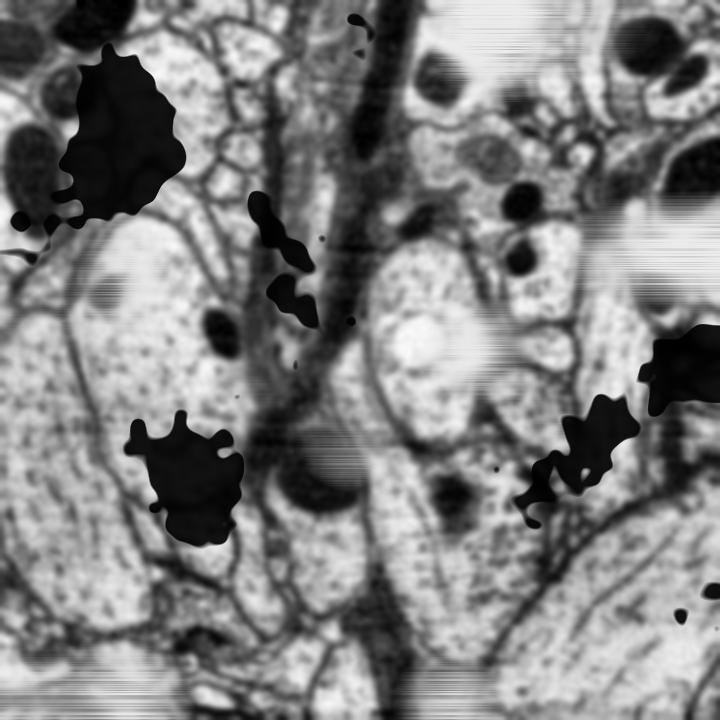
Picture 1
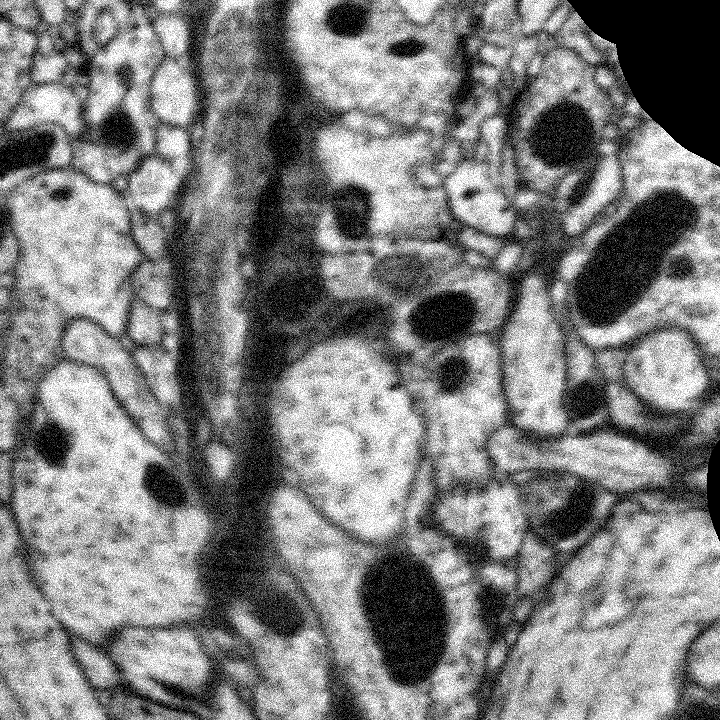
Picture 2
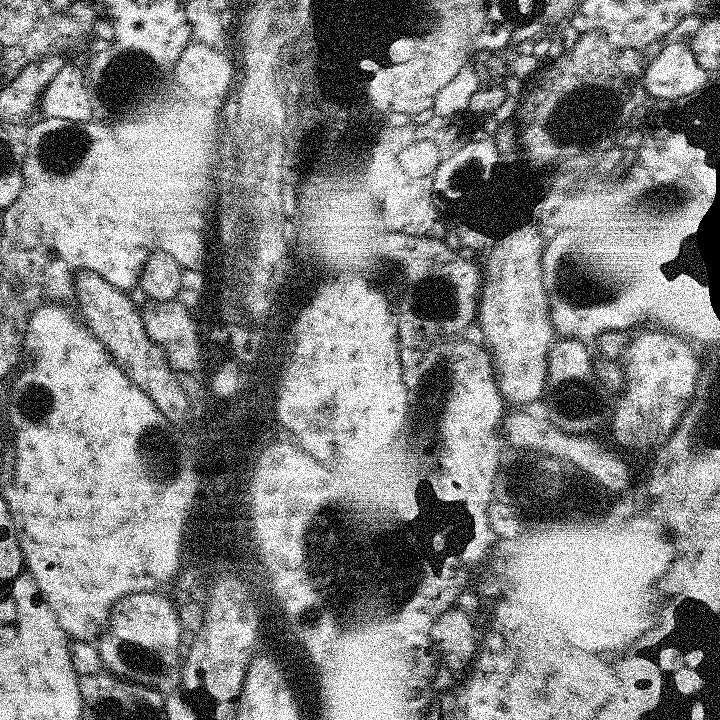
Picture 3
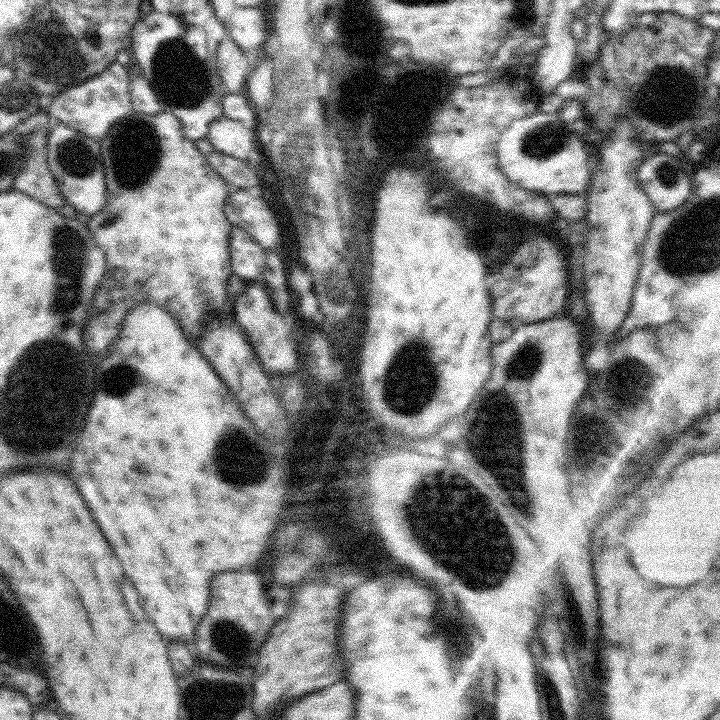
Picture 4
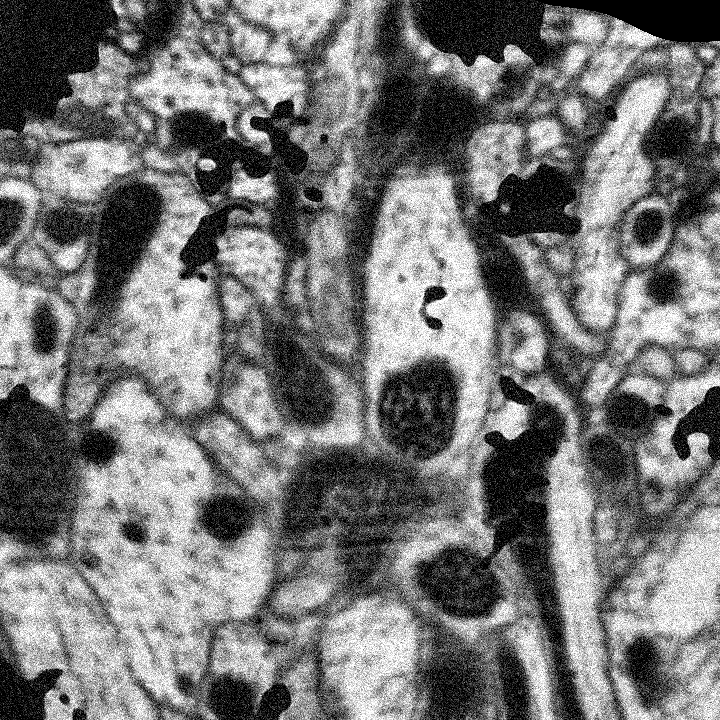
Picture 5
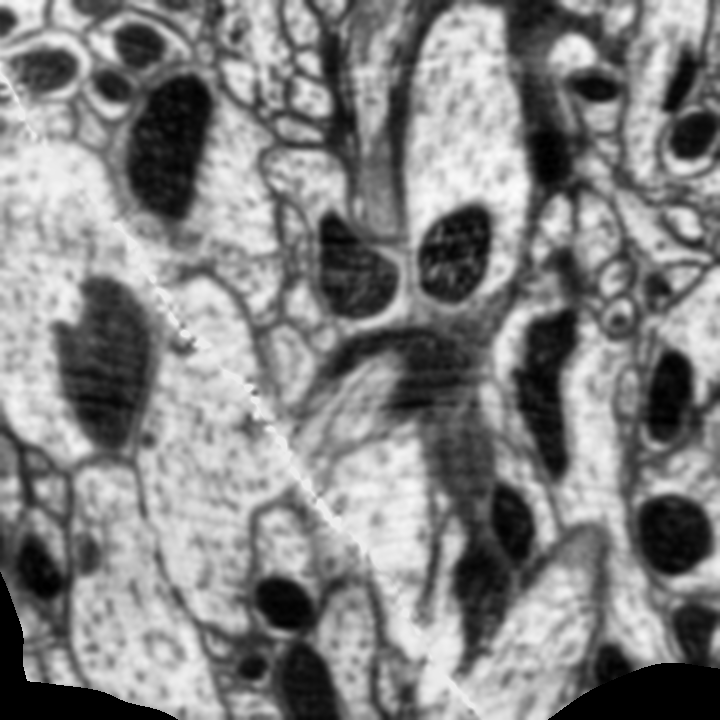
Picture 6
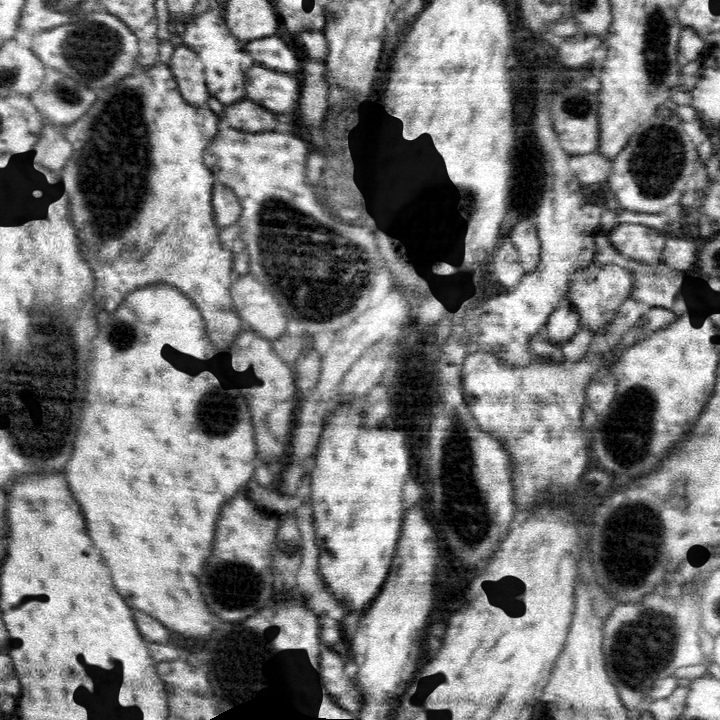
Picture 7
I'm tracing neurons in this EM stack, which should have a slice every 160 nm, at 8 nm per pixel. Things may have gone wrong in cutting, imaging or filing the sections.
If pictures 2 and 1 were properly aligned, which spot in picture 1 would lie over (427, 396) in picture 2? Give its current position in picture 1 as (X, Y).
(504, 287)

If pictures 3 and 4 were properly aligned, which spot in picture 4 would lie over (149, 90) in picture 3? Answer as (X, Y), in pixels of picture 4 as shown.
(192, 78)

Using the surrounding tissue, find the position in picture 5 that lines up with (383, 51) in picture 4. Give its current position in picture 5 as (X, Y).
(406, 95)

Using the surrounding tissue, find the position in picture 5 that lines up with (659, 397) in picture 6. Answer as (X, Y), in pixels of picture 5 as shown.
(643, 503)

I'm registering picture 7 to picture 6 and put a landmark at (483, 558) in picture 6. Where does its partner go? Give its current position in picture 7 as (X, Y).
(434, 584)

